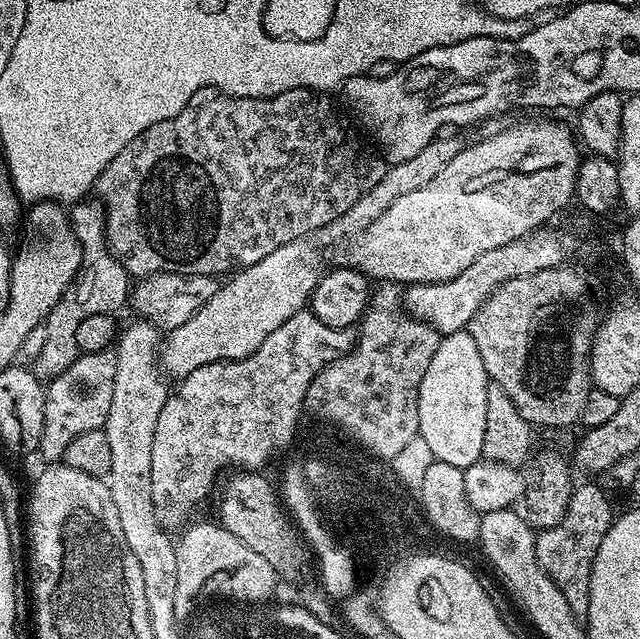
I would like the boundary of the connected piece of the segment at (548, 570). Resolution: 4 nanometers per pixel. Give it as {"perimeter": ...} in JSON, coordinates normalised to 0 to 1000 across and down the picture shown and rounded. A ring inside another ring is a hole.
{"perimeter":[[[903,757],[892,775],[892,787],[886,793],[886,806],[867,825],[847,828],[838,836],[836,869],[842,875],[842,887],[880,925],[880,937],[892,948],[892,956],[905,969],[920,961],[920,920],[923,919],[923,887],[930,881],[930,862],[936,862],[936,850],[942,850],[942,837],[956,825],[961,814],[961,801],[952,792],[952,778],[933,759]]]}

